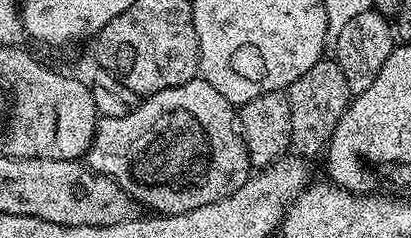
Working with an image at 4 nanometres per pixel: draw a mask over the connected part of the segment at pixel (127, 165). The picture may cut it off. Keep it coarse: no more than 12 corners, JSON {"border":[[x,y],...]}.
{"border":[[202,79],[108,117],[85,154],[144,210],[251,176],[236,106]]}

